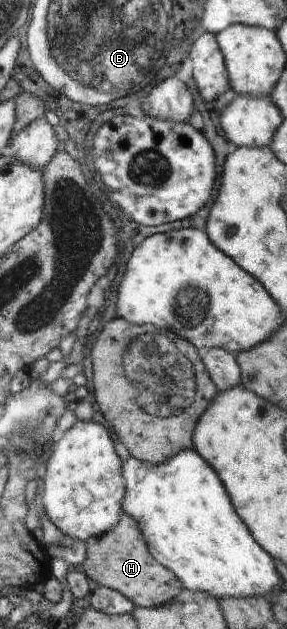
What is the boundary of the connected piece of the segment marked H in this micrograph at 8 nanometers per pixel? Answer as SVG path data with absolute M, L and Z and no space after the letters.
M125 512L120 513L120 523L112 532L92 537L86 542L84 565L87 577L98 585L117 590L134 606L142 608L159 607L171 603L181 591L183 582L168 567L161 565L150 554L139 524Z

